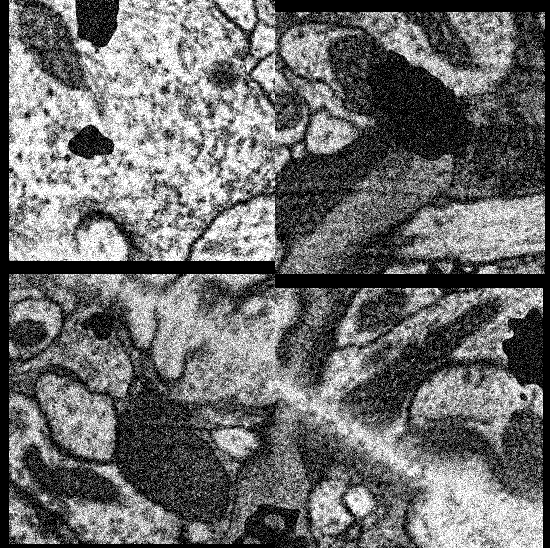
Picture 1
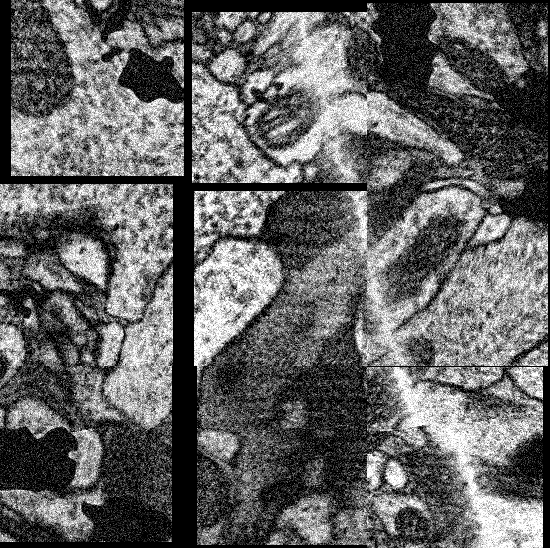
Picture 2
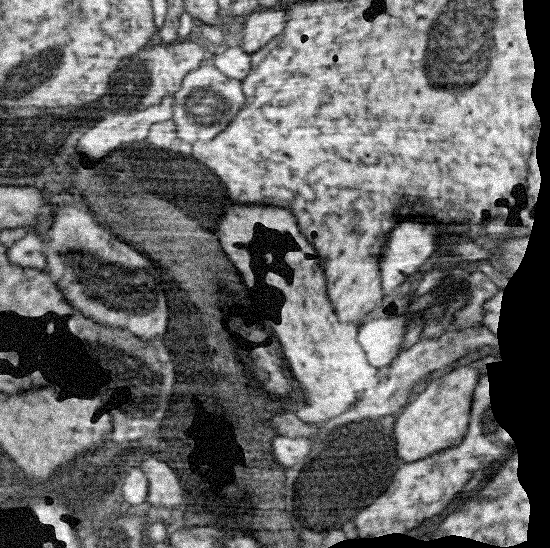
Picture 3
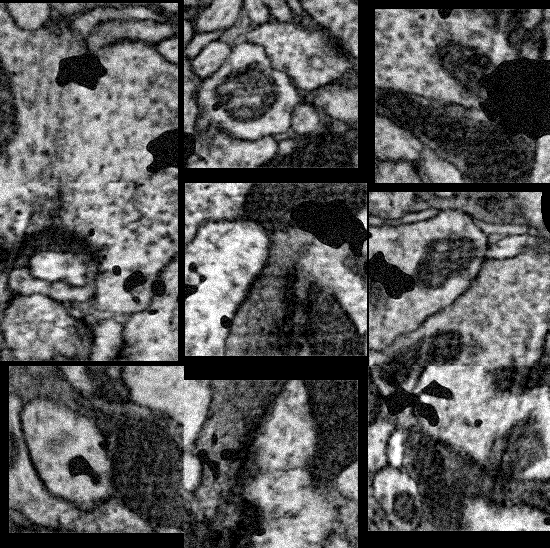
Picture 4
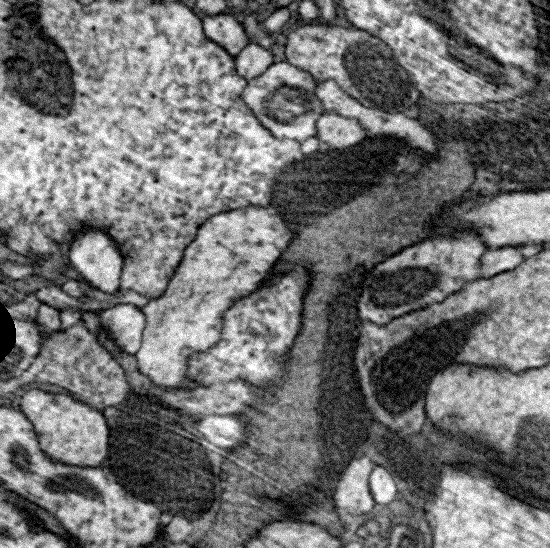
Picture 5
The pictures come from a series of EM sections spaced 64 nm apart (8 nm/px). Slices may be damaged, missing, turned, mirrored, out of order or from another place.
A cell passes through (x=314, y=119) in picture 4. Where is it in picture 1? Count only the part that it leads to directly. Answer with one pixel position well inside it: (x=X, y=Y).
(x=328, y=137)

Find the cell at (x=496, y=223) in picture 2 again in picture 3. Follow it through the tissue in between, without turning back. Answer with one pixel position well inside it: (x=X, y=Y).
(x=28, y=252)

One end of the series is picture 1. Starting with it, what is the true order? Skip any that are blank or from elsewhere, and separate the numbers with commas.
1, 5, 3, 2, 4

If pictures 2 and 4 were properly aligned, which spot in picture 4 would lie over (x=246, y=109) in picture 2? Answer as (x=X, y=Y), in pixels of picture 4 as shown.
(x=205, y=81)

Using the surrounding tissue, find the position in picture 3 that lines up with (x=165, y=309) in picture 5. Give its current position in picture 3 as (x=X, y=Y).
(x=333, y=335)

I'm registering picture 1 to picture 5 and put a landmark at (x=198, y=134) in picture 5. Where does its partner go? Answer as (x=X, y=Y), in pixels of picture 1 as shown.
(x=212, y=116)

